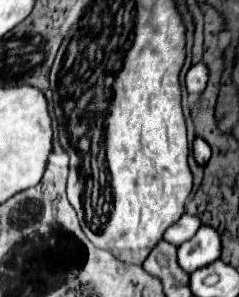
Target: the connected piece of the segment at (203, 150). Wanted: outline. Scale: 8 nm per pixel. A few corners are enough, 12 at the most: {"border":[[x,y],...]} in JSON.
{"border":[[196,138],[192,154],[198,166],[210,160],[210,146]]}

